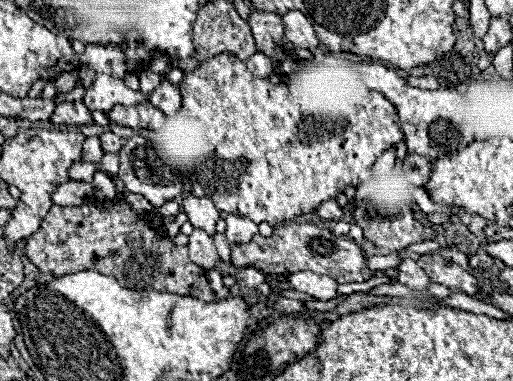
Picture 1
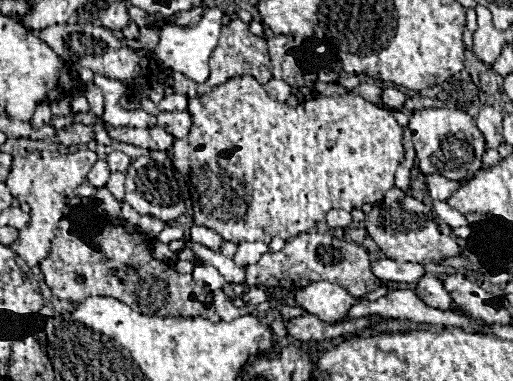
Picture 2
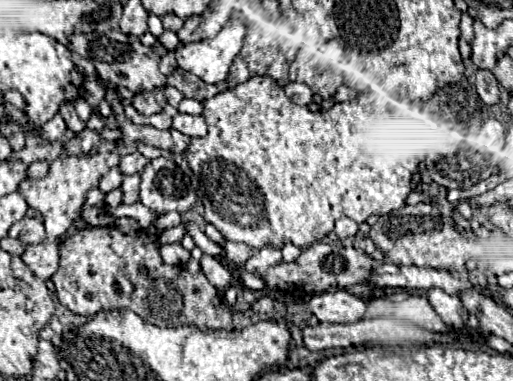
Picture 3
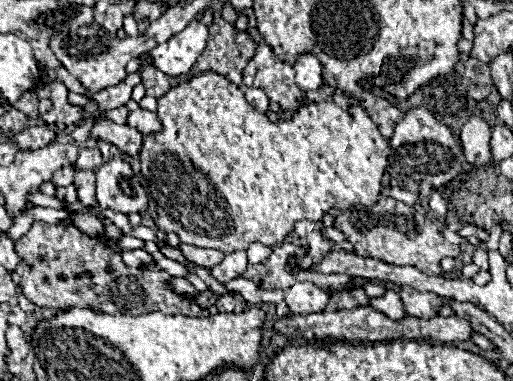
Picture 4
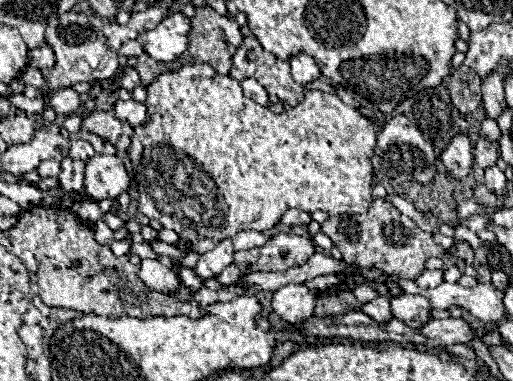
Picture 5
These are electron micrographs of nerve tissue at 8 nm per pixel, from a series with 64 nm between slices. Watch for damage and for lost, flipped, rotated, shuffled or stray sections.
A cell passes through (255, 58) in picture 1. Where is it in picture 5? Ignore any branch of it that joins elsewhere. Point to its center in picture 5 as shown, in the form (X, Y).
(254, 91)

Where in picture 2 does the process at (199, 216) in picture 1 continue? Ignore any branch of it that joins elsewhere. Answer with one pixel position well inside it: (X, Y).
(204, 236)

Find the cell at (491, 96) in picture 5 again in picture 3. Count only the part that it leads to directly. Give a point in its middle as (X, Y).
(506, 74)

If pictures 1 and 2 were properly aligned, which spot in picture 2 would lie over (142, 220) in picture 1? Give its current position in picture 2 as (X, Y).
(150, 245)

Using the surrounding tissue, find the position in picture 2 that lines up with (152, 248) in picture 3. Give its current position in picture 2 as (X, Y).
(139, 248)

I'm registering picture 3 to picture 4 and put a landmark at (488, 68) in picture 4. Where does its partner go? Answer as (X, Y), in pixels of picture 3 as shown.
(497, 75)

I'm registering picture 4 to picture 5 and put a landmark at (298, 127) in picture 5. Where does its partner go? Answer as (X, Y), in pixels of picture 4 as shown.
(298, 142)

